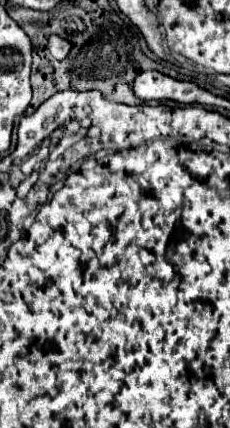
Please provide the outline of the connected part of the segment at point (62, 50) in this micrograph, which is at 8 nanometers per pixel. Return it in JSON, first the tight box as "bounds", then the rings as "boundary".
{"bounds":[49,35,71,59],"boundary":[[[49,35],[49,51],[51,51],[51,55],[55,57],[55,59],[65,59],[67,55],[69,55],[69,51],[71,51],[71,43],[67,41],[67,39],[63,39],[63,37],[59,37],[59,35]]]}

